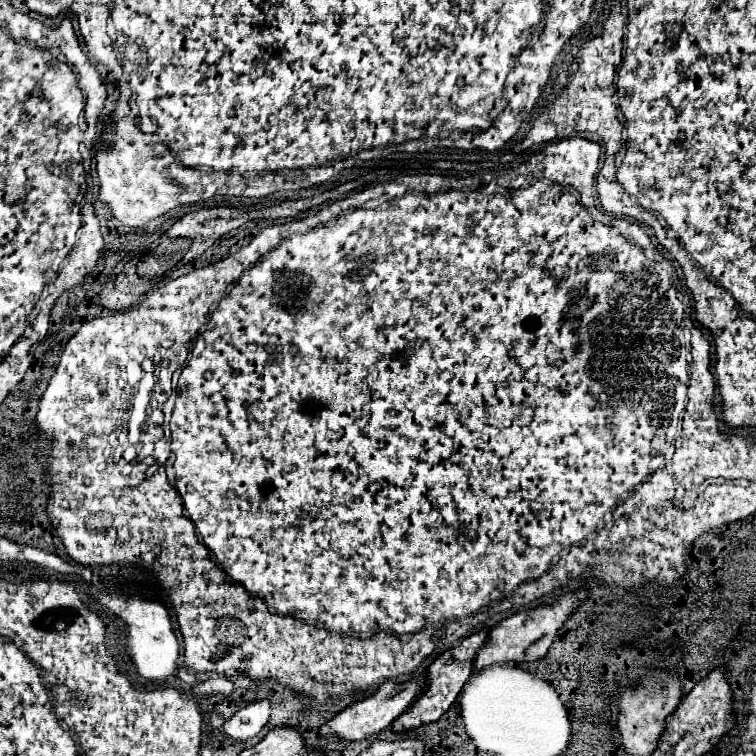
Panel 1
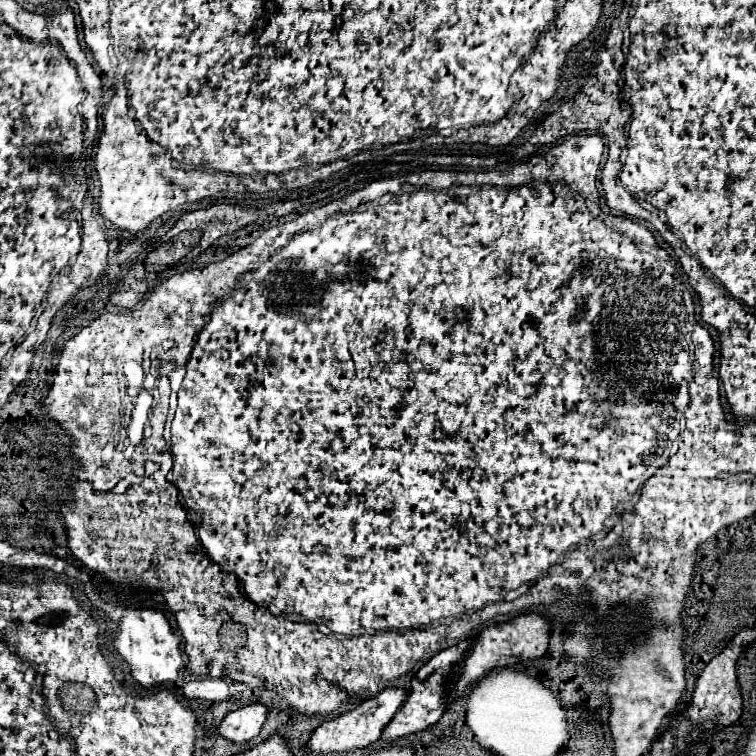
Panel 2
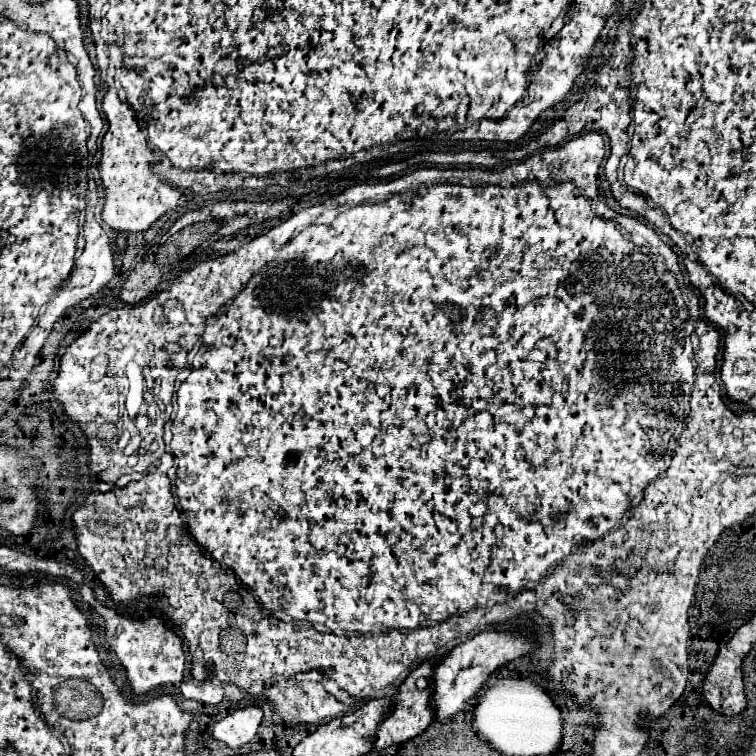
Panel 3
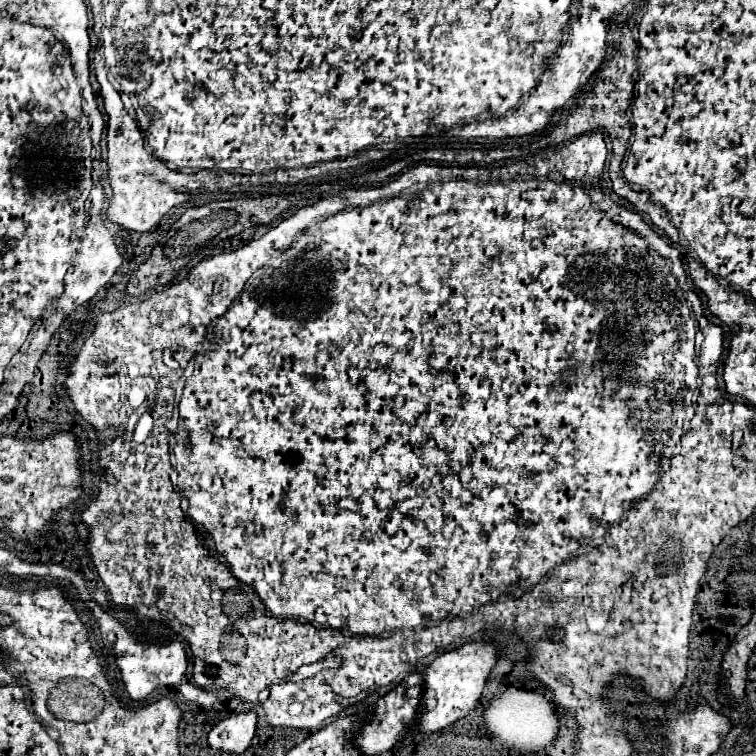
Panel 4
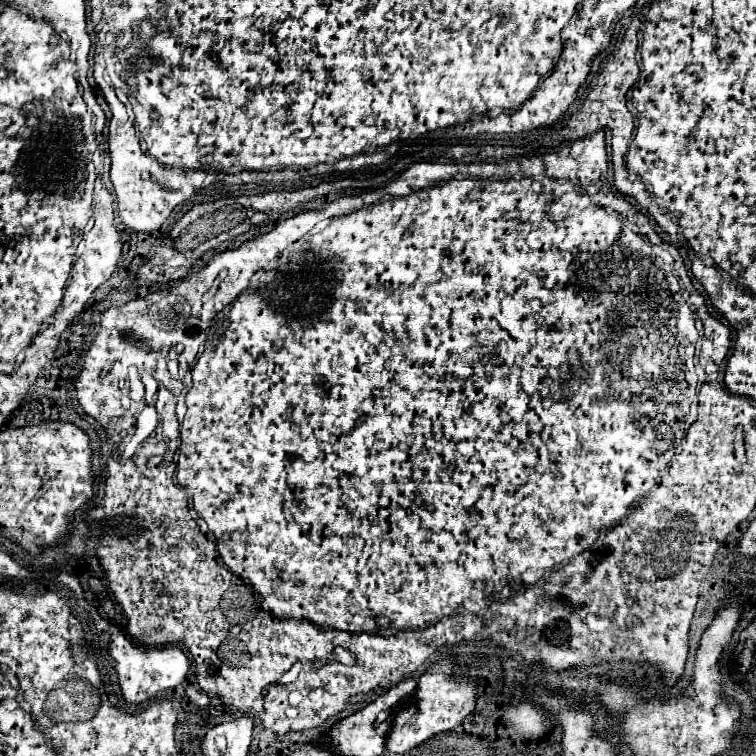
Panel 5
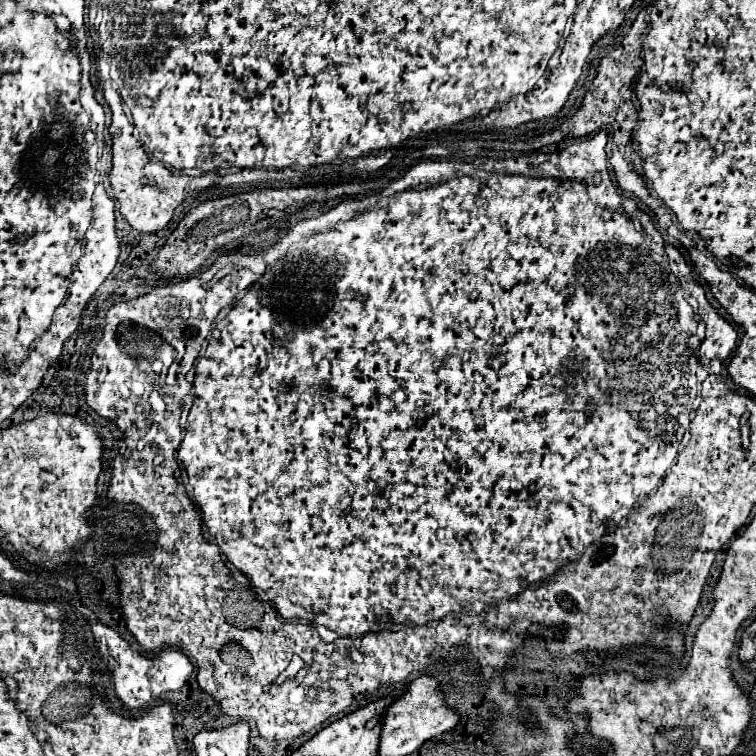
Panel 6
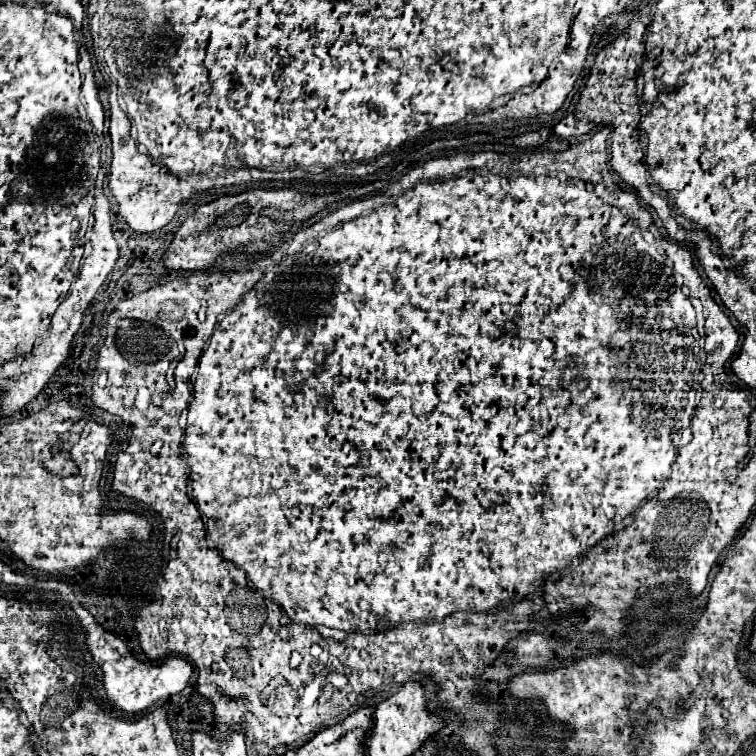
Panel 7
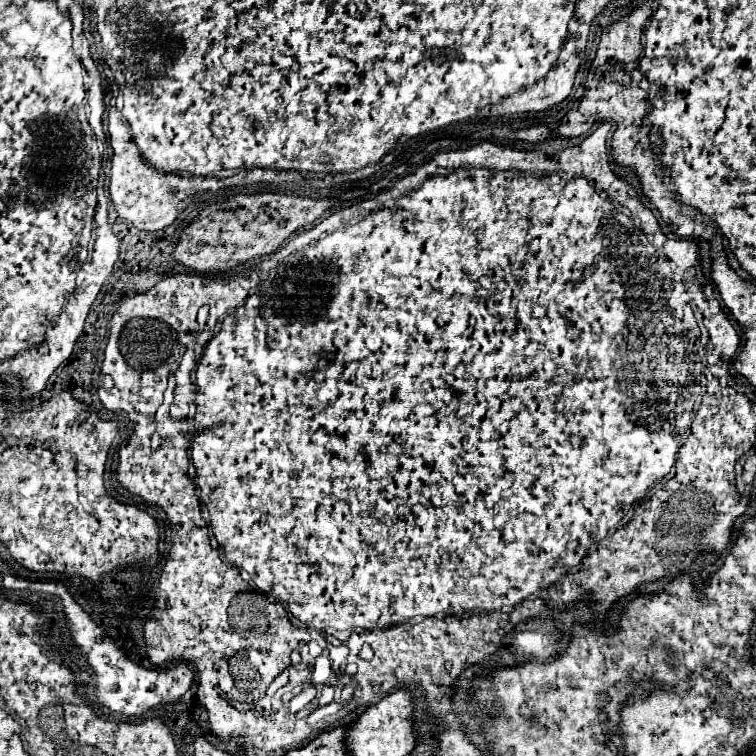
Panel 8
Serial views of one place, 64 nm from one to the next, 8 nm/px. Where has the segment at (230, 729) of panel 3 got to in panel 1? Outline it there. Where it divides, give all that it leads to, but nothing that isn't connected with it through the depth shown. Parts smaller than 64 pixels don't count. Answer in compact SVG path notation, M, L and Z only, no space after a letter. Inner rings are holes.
M260 700L238 710L230 720L226 720L224 730L228 736L236 740L248 740L266 726L268 718L270 718L270 700Z

